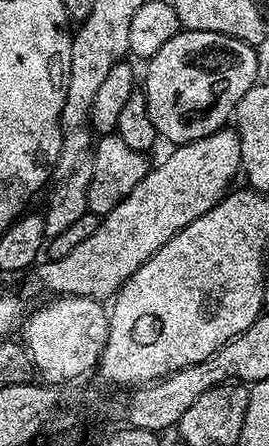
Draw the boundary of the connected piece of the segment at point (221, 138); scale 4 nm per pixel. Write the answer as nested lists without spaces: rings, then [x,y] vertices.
[[[222,129],[170,151],[173,152],[158,167],[150,166],[143,181],[111,213],[100,216],[95,233],[87,241],[75,245],[67,257],[49,259],[36,268],[37,283],[43,290],[50,291],[48,294],[53,297],[78,295],[108,300],[179,229],[191,225],[195,217],[203,217],[224,199],[234,186],[233,178],[241,171],[241,139],[233,129]]]

